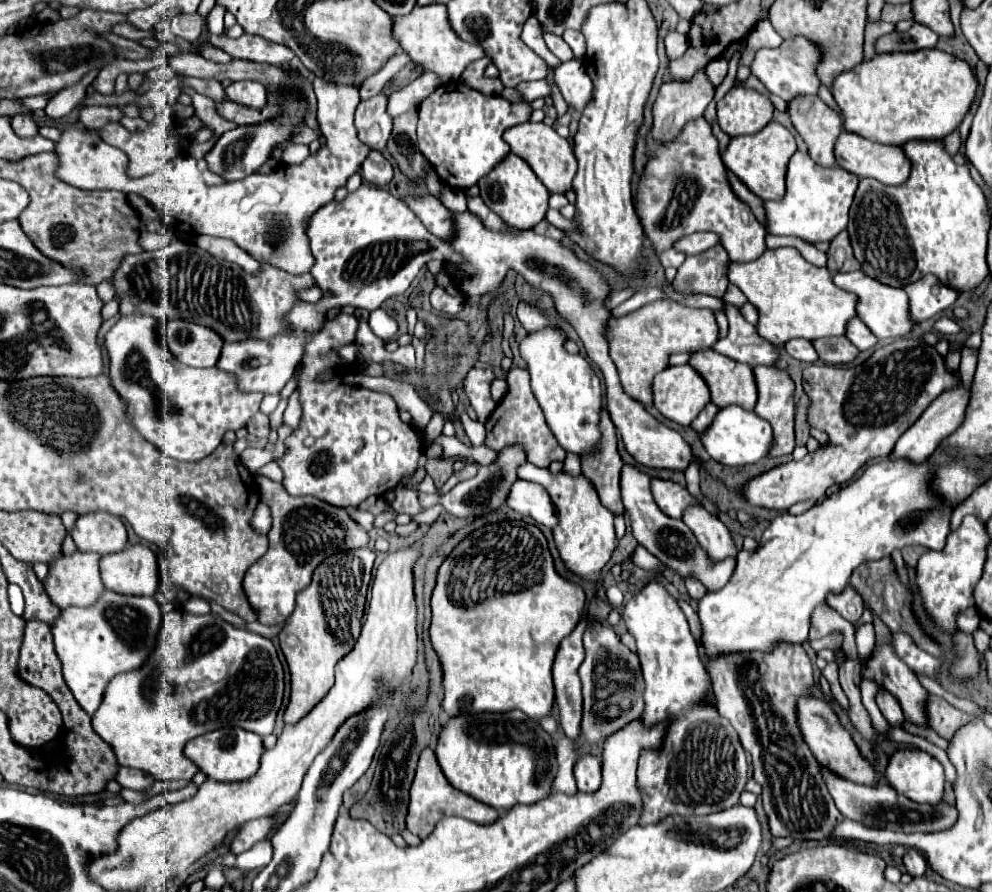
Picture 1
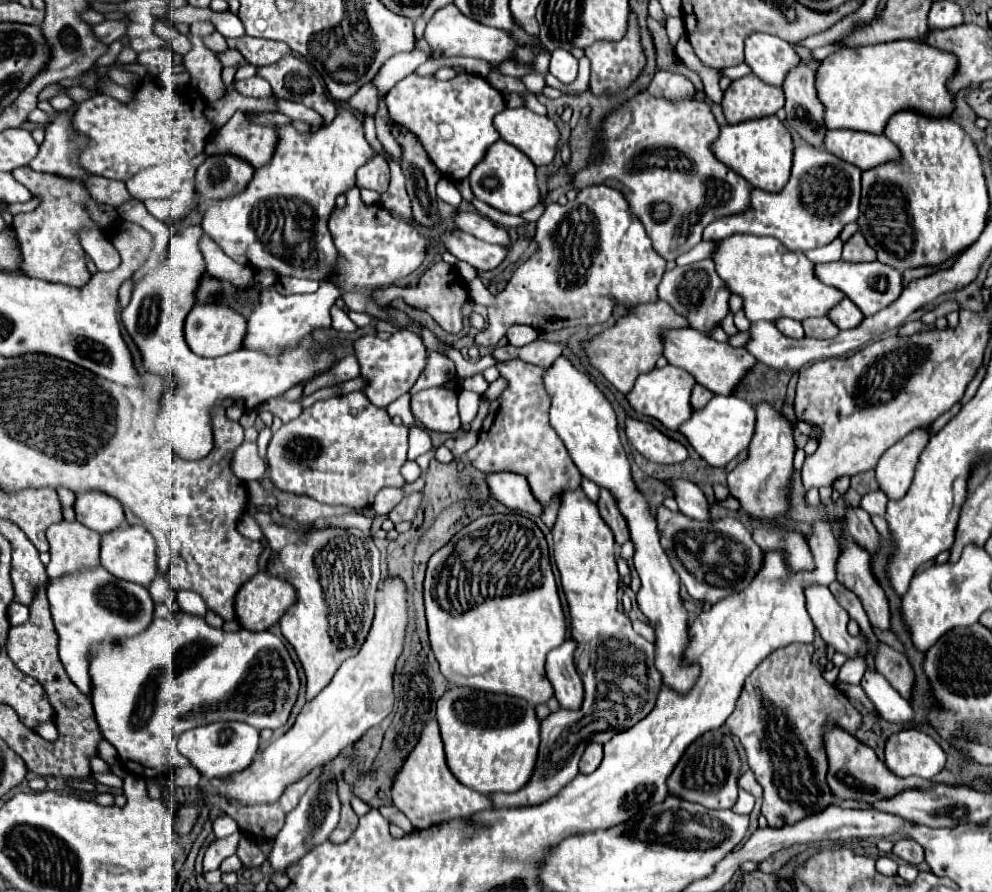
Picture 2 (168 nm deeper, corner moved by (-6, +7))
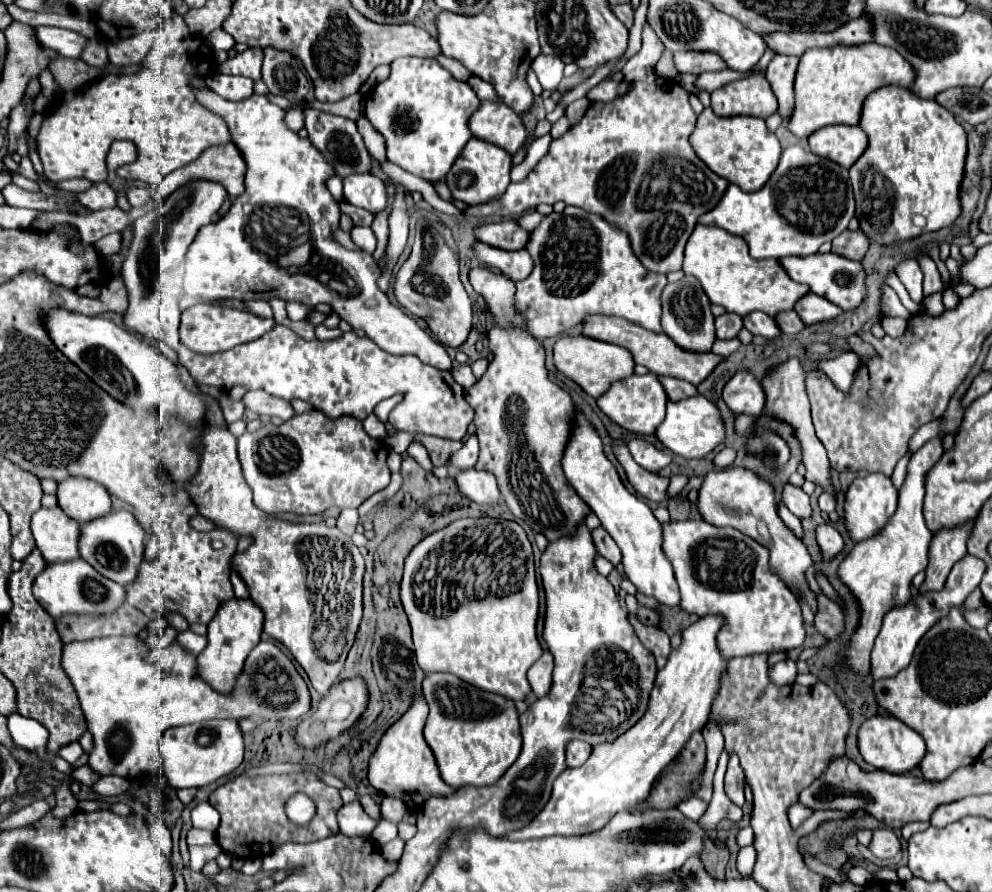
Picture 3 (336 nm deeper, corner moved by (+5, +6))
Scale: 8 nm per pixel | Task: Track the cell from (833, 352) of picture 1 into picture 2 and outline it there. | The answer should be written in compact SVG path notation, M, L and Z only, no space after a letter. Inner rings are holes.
M807 318L807 322L803 322L805 328L805 336L809 338L835 338L839 334L839 328L829 320L829 318Z

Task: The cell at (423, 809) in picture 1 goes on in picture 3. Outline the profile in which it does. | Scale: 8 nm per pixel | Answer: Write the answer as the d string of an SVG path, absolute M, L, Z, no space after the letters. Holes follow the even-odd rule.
M416 693L416 699L412 701L412 707L398 719L398 723L392 723L388 731L380 737L380 747L372 753L372 759L368 763L368 781L376 791L384 791L390 797L400 797L410 811L420 811L420 807L426 803L430 795L434 797L448 797L454 793L452 787L448 787L440 775L438 765L434 761L434 753L428 747L428 743L422 737L422 727L428 715L428 705L420 693Z

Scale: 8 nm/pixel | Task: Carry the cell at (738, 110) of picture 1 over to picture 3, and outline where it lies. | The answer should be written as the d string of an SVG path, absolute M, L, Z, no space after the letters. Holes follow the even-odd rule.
M764 75L732 81L712 93L712 111L720 117L750 115L766 119L776 113L778 101Z

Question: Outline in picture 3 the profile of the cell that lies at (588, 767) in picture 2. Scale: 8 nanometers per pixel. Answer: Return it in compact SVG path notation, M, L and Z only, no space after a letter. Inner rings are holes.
M570 741L566 747L566 765L580 767L592 753L592 747L584 741Z

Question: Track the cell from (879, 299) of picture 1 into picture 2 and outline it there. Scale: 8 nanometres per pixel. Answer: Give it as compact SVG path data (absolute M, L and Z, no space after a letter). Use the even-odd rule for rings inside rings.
M845 260L817 264L815 266L815 276L821 282L825 282L827 286L835 286L841 292L845 292L847 298L853 300L857 304L857 308L865 316L877 314L879 310L883 310L885 306L889 306L891 302L895 302L895 298L899 298L899 294L903 292L903 276L901 276L901 272L897 272L891 266L881 264L877 260L873 260L873 262L861 262L861 264L853 264L853 262L845 262Z

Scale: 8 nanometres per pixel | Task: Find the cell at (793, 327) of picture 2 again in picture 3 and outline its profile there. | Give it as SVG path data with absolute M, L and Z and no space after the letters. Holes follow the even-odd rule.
M752 311L752 315L744 315L744 327L752 333L752 335L764 335L768 339L780 335L778 325L774 323L774 319L770 315L764 315L760 311Z

